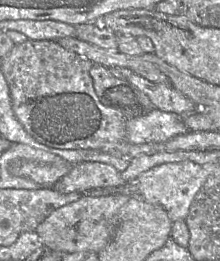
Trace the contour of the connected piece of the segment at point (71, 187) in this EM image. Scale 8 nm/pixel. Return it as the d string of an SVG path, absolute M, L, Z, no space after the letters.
M84 161L74 164L70 171L58 180L53 189L60 193L83 192L91 189L118 187L126 184L121 172L113 166Z

